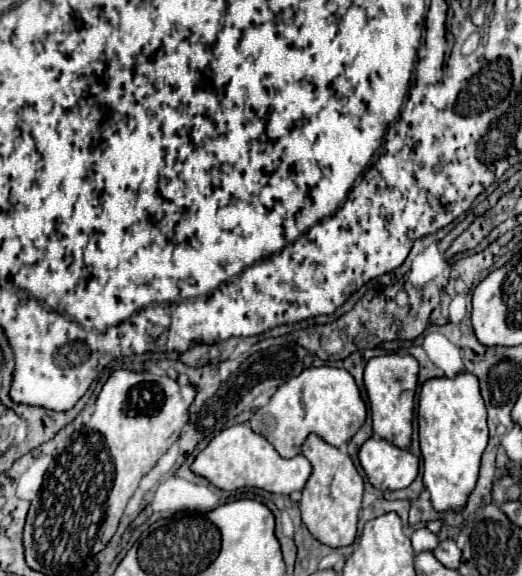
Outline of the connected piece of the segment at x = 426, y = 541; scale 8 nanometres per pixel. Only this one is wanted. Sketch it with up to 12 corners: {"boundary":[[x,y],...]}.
{"boundary":[[423,526],[413,530],[415,552],[433,550],[439,544],[437,534]]}

